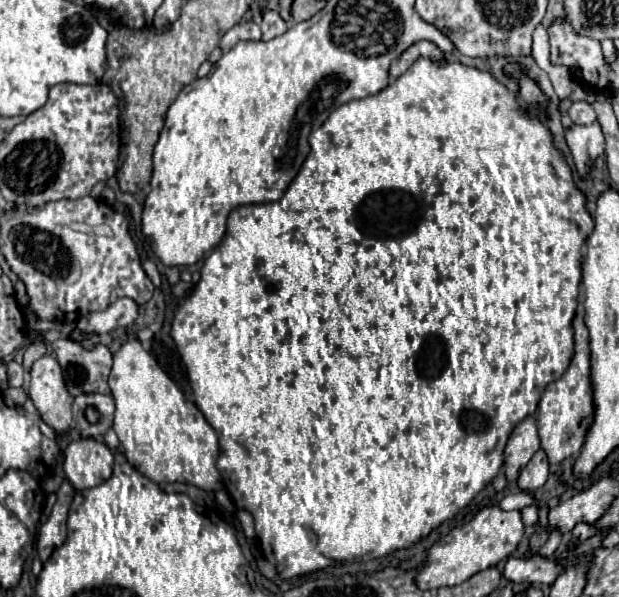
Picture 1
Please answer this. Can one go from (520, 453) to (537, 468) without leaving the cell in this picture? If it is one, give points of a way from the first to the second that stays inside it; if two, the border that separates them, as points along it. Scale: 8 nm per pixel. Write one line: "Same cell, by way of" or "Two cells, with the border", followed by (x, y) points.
Two cells, with the border (515, 484), (523, 468), (529, 463), (535, 452), (538, 452), (540, 449)

